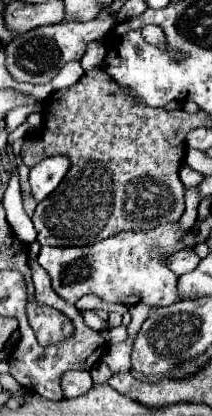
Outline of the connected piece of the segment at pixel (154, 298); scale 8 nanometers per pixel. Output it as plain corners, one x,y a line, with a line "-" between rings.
177,220
169,224
159,224
157,228
147,230
147,232
121,232
101,242
95,242
91,246
75,246
75,248
43,246
37,262
49,272
53,290
71,304
75,304
85,294
95,294
107,304
131,304
133,306
137,302
145,302
151,306
169,306
179,300
179,294
175,292
177,276
167,268
167,258
179,250
189,248
183,242
185,236
187,236
187,230
183,230
181,222

